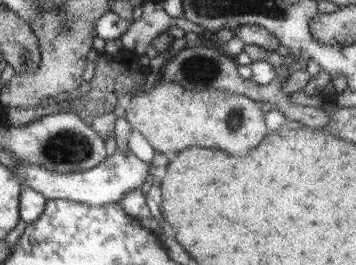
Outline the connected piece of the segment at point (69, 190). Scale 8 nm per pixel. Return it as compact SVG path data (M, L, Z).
M129 149L128 152L116 150L112 157L99 164L93 169L82 172L58 173L48 171L38 165L24 165L22 161L16 161L16 177L20 178L21 185L41 193L47 200L63 199L77 201L93 206L103 206L121 203L122 196L129 191L141 189L150 170L149 163L144 163L134 155Z

